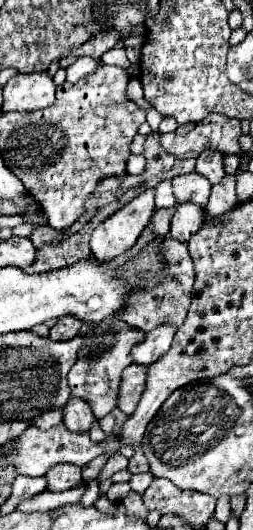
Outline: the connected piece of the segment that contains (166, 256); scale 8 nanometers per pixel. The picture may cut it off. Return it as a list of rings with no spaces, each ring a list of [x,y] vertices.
[[[164,238],[162,240],[162,262],[166,264],[164,280],[160,284],[156,284],[154,288],[140,288],[140,292],[136,292],[136,296],[128,296],[124,306],[116,310],[116,314],[128,326],[138,328],[142,332],[150,332],[162,324],[172,324],[172,326],[180,328],[188,314],[192,284],[194,284],[194,264],[192,264],[186,244],[178,242],[174,238]]]

